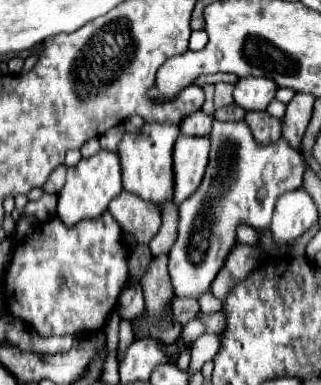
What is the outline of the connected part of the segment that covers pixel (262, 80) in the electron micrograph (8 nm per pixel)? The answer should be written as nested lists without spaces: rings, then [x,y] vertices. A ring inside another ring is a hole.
[[[244,77],[236,83],[234,103],[246,111],[264,111],[274,99],[278,85],[266,77]]]

